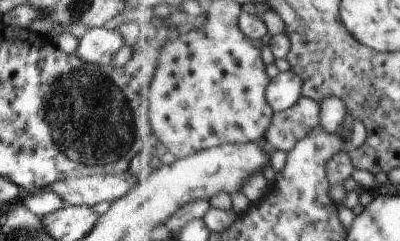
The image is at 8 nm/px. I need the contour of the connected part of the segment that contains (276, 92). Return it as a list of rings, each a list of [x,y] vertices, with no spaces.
[[[292,70],[273,78],[266,96],[275,112],[284,112],[297,106],[304,97],[304,84],[303,77]]]

